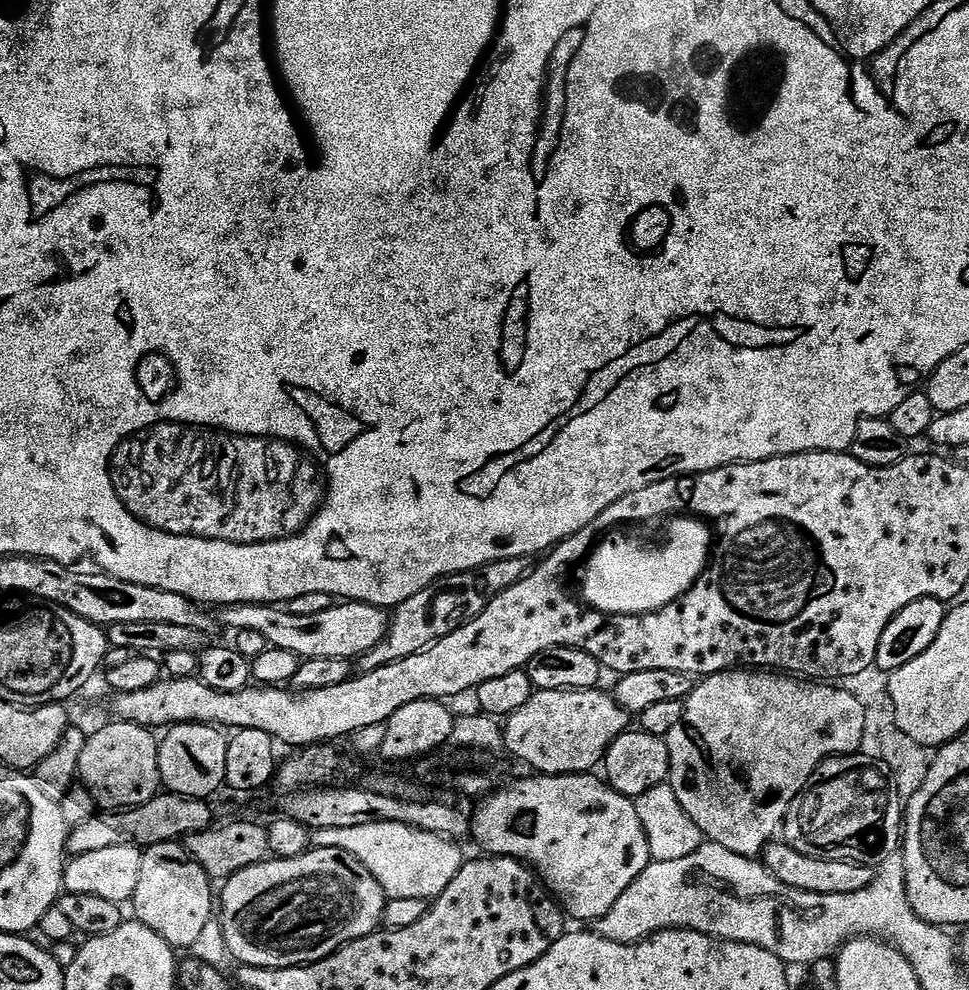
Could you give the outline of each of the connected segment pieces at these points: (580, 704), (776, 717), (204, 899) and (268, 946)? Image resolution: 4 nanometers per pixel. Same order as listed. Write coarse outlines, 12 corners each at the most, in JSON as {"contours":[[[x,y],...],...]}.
{"contours":[[[599,687],[533,691],[503,721],[536,774],[588,774],[629,731]],[[776,670],[705,676],[666,738],[711,843],[759,857],[798,793],[859,749],[855,695]],[[183,843],[142,851],[130,908],[174,950],[214,918]],[[346,850],[238,870],[228,956],[313,964],[381,927],[382,886]]]}

